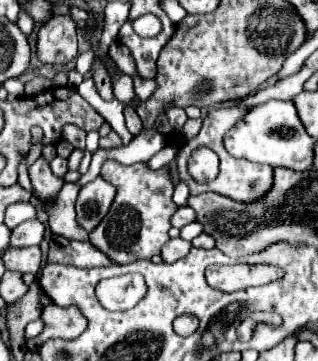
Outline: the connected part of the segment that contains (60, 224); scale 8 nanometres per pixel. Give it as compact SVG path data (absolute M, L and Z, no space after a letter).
M66 183L60 191L60 195L54 199L54 203L44 205L50 217L50 229L52 233L64 235L68 239L80 239L88 241L88 233L76 223L76 211L74 211L74 201L78 197L80 185L78 183Z

